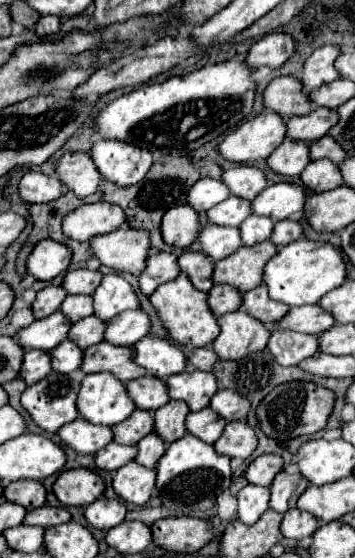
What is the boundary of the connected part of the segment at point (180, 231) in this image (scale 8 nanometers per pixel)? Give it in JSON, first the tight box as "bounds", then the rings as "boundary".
{"bounds":[161,206,199,248],"boundary":[[[173,206],[161,220],[163,242],[173,248],[189,248],[199,234],[199,220],[191,206]]]}

